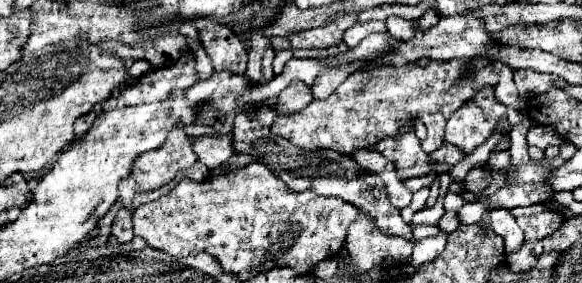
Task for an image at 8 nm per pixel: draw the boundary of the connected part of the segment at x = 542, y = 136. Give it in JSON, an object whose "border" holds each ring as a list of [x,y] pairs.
{"border":[[[533,125],[527,133],[527,143],[545,149],[549,145],[561,145],[563,139],[551,129],[551,127],[543,127],[543,125]]]}

